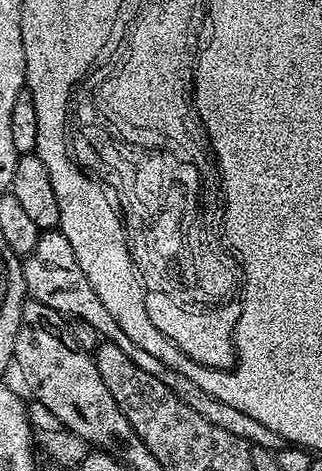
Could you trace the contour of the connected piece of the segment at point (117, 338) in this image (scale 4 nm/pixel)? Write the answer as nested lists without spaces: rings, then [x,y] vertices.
[[[59,230],[41,231],[36,249],[29,256],[23,257],[22,263],[24,281],[31,299],[50,306],[50,310],[59,312],[69,321],[90,322],[90,326],[94,326],[94,330],[98,330],[101,338],[107,343],[118,346],[118,350],[122,350],[122,354],[126,354],[126,358],[130,358],[146,374],[157,378],[158,382],[166,386],[172,393],[177,394],[182,402],[190,406],[196,413],[201,414],[212,425],[219,426],[222,430],[237,435],[238,438],[246,438],[247,441],[252,441],[255,445],[262,446],[263,449],[271,452],[285,447],[285,440],[275,434],[274,430],[267,429],[262,425],[262,422],[255,421],[242,410],[237,410],[234,406],[217,400],[202,387],[195,385],[190,378],[186,377],[186,374],[171,369],[166,362],[159,361],[154,357],[154,354],[147,353],[142,347],[134,346],[134,342],[130,342],[130,338],[126,338],[126,330],[122,330],[122,326],[118,326],[118,322],[114,322],[110,310],[106,310],[106,306],[102,306],[102,302],[98,302],[98,294],[94,294],[94,286],[90,286],[90,278],[86,278],[86,274],[82,274],[82,266],[78,266],[78,258],[74,258],[74,246],[70,246],[70,242],[66,242],[66,238]]]

